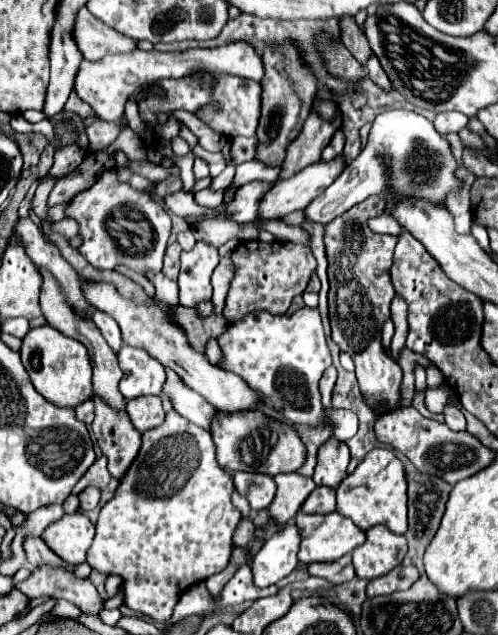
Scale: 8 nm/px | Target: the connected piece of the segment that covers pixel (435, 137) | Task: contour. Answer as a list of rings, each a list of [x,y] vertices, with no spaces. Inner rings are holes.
[[[386,110],[376,116],[368,144],[360,156],[306,208],[306,218],[328,224],[370,196],[384,196],[386,188],[390,188],[394,196],[422,196],[422,200],[434,200],[434,204],[446,206],[446,196],[462,188],[462,180],[454,176],[460,166],[462,164],[452,154],[450,142],[436,132],[430,120],[410,110]],[[386,156],[392,158],[390,168],[386,168]]]

